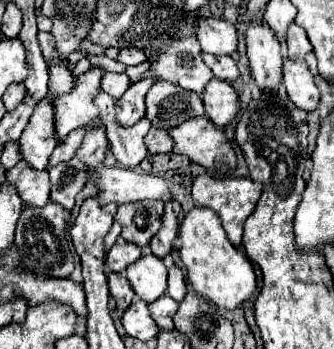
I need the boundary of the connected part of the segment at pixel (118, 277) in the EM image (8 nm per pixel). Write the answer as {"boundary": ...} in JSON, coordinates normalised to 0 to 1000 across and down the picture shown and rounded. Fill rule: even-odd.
{"boundary":[[[326,779],[326,785],[320,785],[320,802],[326,802],[332,848],[338,848],[338,854],[344,854],[344,865],[350,865],[350,894],[362,900],[362,894],[374,894],[374,888],[392,877],[404,837],[392,831],[386,802],[374,797],[374,785]]]}

